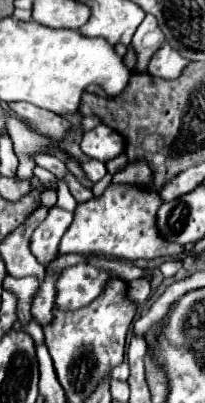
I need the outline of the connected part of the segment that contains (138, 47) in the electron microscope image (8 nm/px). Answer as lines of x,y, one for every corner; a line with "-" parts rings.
145,16
145,20
139,24
135,36
133,36
133,50
135,50
135,72
147,72
149,60
155,56
155,52
163,46
165,36
157,24
157,18

